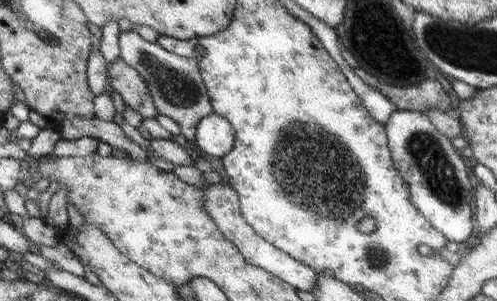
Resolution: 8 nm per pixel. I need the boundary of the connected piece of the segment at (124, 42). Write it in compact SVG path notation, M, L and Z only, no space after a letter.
M134 30L119 33L120 58L139 72L148 85L157 114L179 123L180 133L189 141L195 141L199 120L213 113L213 105L200 75L195 58L185 58L165 50L159 43L141 38Z

